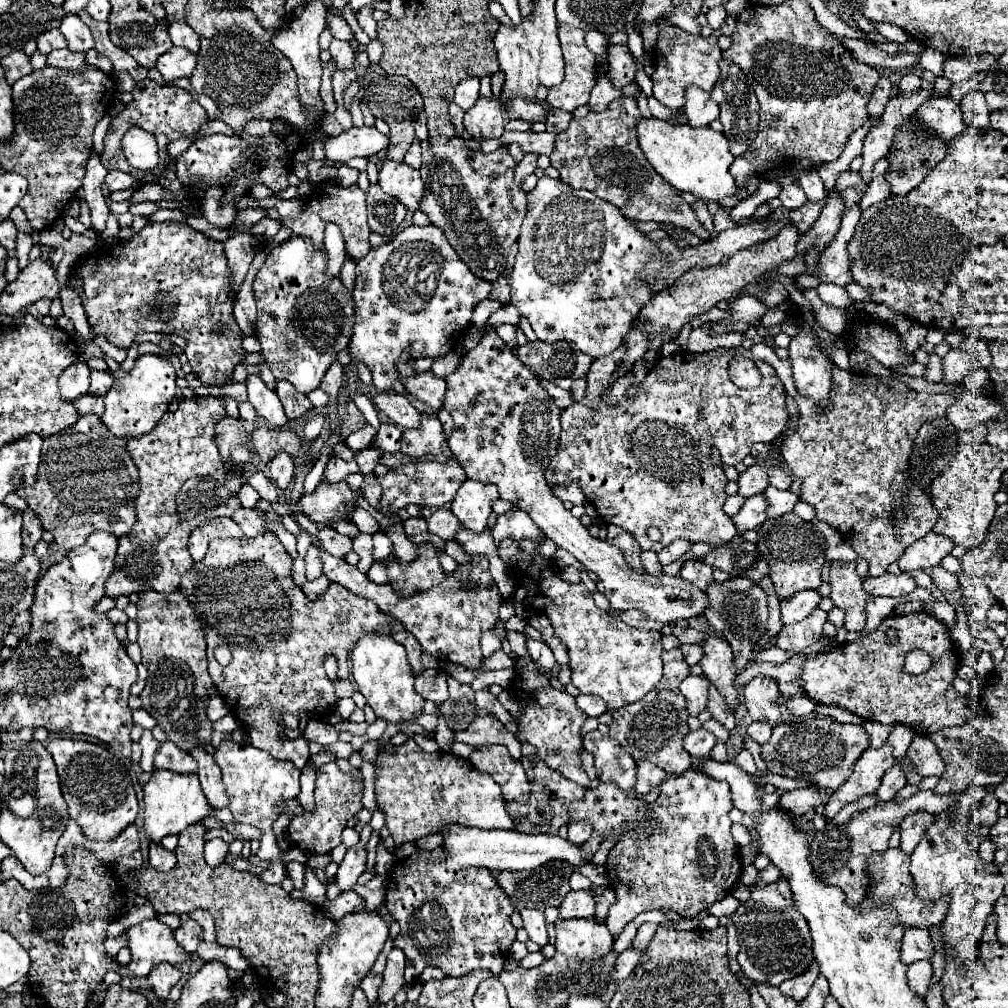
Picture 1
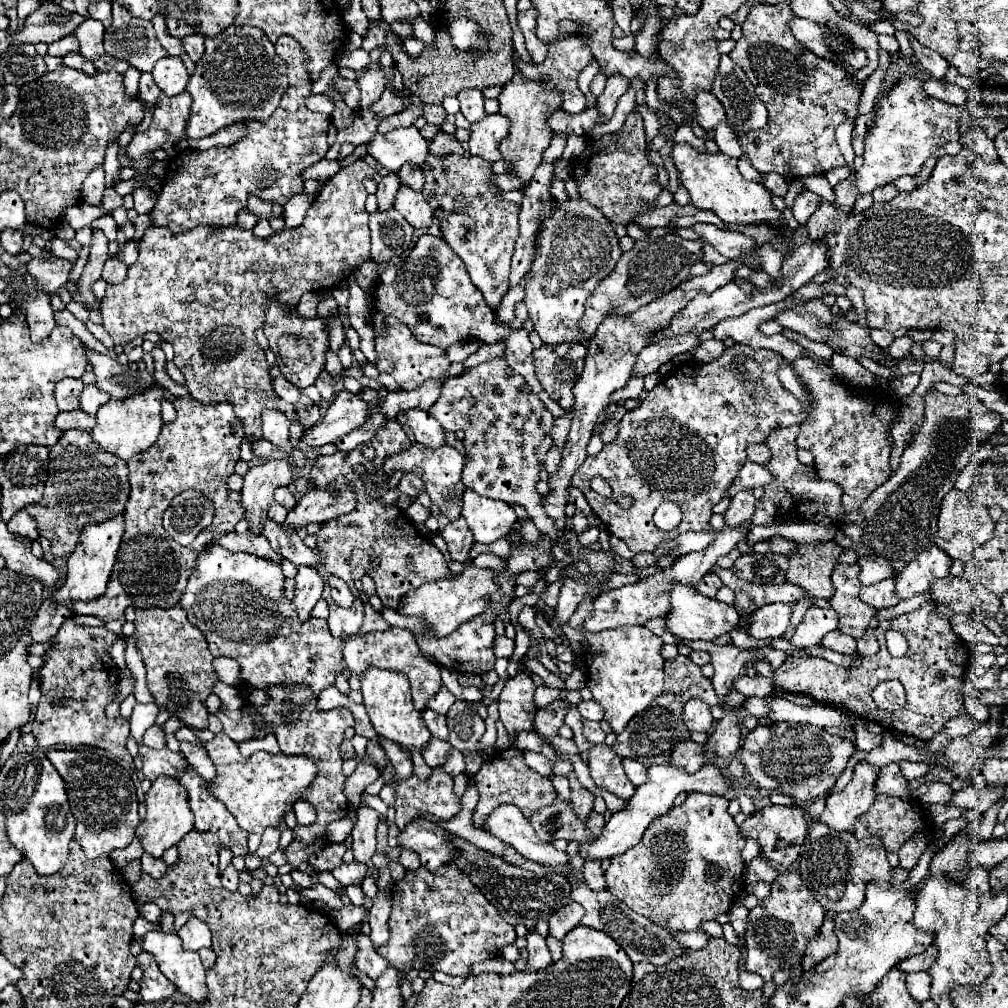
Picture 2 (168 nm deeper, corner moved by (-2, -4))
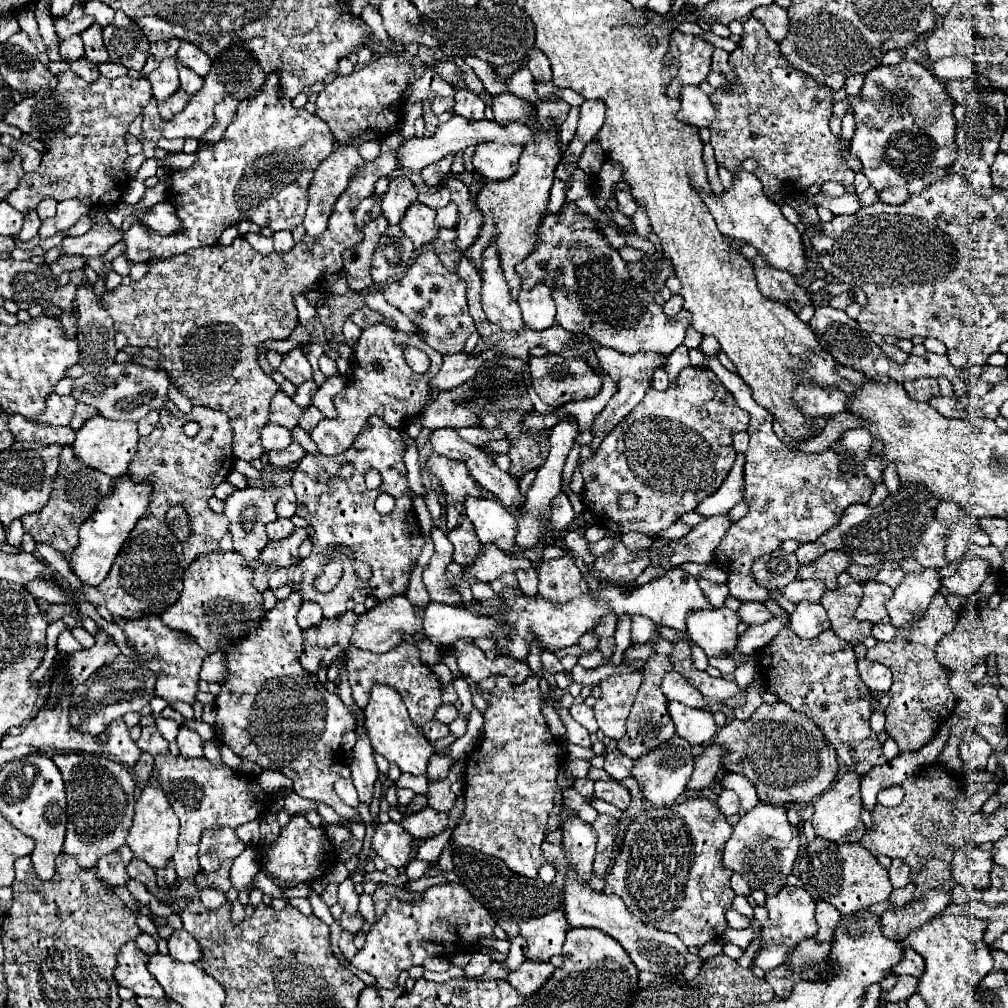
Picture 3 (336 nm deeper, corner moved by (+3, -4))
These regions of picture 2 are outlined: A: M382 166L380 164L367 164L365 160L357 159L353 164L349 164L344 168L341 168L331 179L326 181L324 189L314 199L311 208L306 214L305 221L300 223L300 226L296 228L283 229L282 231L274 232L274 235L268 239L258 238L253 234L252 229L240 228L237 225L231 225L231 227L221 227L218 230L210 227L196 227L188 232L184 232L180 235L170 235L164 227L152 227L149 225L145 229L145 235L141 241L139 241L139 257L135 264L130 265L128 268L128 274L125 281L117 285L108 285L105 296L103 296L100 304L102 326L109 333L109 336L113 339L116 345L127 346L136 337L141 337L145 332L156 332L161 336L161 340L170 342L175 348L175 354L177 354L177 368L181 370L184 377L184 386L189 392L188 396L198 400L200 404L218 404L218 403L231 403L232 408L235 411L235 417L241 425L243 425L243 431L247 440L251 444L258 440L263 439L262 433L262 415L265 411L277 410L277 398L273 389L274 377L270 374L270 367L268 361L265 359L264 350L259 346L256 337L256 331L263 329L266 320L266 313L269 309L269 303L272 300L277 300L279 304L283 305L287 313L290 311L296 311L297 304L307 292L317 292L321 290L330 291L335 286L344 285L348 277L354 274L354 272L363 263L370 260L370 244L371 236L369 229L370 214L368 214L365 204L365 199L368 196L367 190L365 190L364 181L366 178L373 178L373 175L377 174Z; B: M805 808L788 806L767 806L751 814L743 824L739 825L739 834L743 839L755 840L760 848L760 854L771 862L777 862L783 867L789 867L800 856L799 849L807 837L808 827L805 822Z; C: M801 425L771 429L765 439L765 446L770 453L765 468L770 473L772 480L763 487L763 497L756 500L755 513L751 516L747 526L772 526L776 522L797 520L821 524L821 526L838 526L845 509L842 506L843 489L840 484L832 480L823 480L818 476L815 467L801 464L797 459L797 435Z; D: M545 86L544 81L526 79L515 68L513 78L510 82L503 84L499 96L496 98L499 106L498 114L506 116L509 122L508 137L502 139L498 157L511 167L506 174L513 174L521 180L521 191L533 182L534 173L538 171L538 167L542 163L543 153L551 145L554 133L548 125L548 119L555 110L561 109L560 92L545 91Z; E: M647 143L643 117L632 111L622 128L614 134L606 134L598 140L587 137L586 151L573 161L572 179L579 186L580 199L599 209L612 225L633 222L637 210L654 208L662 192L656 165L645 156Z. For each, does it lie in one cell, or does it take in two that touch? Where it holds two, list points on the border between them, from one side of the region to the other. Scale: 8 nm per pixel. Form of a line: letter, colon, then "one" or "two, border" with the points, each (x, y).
A: one
B: one
C: one
D: one
E: one

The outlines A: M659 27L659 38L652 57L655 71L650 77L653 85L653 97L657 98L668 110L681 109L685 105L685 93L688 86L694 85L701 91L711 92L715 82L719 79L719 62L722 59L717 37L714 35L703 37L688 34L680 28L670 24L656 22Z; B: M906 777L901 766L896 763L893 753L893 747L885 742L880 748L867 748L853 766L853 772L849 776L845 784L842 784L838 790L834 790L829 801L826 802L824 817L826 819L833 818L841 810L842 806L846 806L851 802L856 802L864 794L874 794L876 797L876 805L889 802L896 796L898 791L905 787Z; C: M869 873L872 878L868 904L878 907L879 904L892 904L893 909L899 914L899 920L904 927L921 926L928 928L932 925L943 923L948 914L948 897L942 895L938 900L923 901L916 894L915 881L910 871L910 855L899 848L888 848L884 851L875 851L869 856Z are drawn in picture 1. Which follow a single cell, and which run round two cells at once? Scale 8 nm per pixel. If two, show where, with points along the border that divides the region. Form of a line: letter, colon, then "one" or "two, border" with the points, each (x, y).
A: one
B: two, border (895, 762), (882, 776), (874, 793)
C: one

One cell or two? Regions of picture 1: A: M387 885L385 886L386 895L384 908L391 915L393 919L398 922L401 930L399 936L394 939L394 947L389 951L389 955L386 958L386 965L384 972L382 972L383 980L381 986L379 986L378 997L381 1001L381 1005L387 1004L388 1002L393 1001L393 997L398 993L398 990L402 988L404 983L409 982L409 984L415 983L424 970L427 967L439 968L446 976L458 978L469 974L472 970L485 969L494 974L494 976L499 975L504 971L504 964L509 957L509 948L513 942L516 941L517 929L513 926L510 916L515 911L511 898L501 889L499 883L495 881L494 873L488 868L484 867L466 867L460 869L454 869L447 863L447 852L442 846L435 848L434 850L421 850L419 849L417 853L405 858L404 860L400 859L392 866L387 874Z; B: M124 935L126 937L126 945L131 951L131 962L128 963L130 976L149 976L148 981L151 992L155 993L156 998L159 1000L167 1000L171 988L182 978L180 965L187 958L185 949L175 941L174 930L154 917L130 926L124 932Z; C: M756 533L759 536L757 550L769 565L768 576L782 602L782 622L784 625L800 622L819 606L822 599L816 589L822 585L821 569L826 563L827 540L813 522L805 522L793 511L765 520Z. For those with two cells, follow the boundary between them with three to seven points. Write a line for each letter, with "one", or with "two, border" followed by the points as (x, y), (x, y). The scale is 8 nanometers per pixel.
A: two, border (394, 947), (396, 946), (404, 954), (404, 978), (406, 981)
B: two, border (179, 966), (173, 963), (161, 962), (148, 973), (149, 975)
C: two, border (815, 589), (801, 589), (782, 602)

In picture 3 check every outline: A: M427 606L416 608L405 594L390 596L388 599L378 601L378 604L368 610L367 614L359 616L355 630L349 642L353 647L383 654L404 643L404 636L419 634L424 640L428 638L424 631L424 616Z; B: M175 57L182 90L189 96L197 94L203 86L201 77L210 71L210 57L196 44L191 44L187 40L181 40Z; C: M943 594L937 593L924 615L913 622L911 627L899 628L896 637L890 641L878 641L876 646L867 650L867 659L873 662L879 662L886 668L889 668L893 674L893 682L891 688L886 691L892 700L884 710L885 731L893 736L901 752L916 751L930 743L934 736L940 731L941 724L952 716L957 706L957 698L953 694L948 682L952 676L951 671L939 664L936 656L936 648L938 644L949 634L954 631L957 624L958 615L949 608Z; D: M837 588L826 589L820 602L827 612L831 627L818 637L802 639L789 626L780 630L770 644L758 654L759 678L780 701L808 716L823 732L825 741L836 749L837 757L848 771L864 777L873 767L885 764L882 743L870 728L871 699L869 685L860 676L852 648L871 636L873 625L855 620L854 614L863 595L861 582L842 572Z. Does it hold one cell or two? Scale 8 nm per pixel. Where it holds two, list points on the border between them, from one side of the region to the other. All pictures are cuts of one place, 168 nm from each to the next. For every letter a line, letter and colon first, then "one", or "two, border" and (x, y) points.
A: one
B: two, border (176, 59), (179, 59), (200, 77)
C: one
D: two, border (831, 626), (843, 639), (853, 646)

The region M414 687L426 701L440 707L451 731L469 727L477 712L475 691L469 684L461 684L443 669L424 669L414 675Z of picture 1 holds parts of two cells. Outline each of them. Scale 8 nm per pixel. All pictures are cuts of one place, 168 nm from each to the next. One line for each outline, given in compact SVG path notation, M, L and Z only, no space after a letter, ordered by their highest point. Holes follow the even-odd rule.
M424 669L414 675L414 687L426 701L439 706L448 699L448 675L443 669Z
M448 676L448 699L439 705L440 712L451 731L462 731L469 727L477 712L475 691L469 684L461 684Z

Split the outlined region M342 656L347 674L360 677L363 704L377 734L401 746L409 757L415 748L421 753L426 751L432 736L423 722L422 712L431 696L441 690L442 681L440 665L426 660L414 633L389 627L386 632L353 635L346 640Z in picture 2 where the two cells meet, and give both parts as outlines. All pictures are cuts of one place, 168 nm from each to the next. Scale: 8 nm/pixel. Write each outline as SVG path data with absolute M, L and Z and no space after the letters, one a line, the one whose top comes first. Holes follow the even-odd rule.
M389 627L386 632L375 631L362 636L353 635L346 640L342 656L347 674L361 677L369 668L374 667L384 671L397 672L407 677L412 703L419 713L426 710L428 700L442 688L440 665L426 660L416 642L414 633L404 628Z
M372 667L364 672L364 676L360 677L360 682L362 684L360 691L363 694L363 704L377 734L401 746L403 751L409 754L409 757L415 748L421 753L426 751L432 736L423 722L422 713L419 713L419 710L416 710L412 703L407 677L397 672Z

